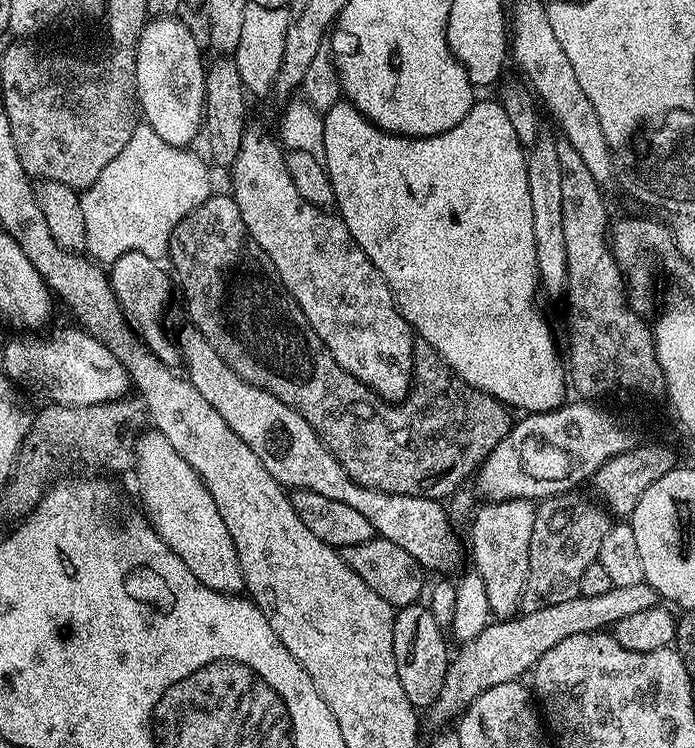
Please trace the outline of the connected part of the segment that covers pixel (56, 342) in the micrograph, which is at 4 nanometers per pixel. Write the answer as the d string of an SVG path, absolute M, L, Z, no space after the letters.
M78 326L71 327L60 328L46 338L34 332L14 337L4 348L3 375L13 385L22 384L49 403L77 408L123 399L131 387L125 367L104 343Z

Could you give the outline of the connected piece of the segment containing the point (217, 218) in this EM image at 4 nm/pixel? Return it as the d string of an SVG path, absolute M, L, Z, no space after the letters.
M213 194L202 206L174 226L168 243L167 259L171 260L216 260L216 268L224 272L228 264L228 312L224 308L208 308L204 292L192 292L192 307L186 310L187 319L194 316L200 320L196 328L224 358L226 366L262 390L302 414L306 422L318 434L320 441L338 458L354 482L363 488L386 494L406 494L414 498L430 498L443 501L461 487L464 479L471 477L484 463L485 458L506 438L514 423L509 409L477 388L471 388L449 364L433 359L433 364L424 364L415 369L414 383L408 395L399 402L381 402L376 393L364 385L354 374L342 370L330 354L330 350L314 334L308 325L302 306L290 295L287 286L280 281L266 253L246 230L242 214L231 195Z

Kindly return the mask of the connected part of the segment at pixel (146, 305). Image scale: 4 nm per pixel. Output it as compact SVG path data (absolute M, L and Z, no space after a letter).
M137 252L122 254L122 258L112 261L108 281L112 284L120 309L123 310L124 317L128 319L129 326L167 368L175 369L176 364L181 361L181 355L173 337L168 337L168 332L164 329L164 303L167 302L172 288L174 292L174 280L168 272L164 273L160 266L146 254Z

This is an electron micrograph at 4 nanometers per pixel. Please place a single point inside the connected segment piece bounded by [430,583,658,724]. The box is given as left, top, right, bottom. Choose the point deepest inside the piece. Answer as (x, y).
(506, 648)

